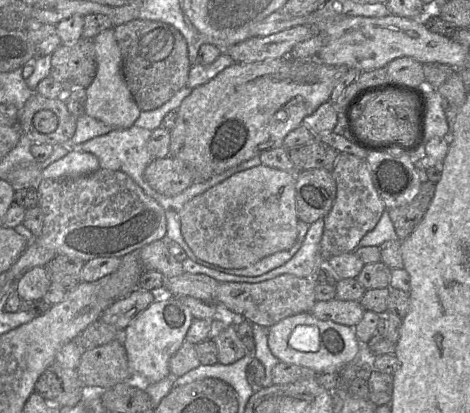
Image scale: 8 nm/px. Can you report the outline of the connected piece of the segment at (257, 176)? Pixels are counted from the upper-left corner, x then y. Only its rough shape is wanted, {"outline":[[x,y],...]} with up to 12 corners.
{"outline":[[260,164],[186,202],[184,241],[242,268],[298,236],[296,172]]}

